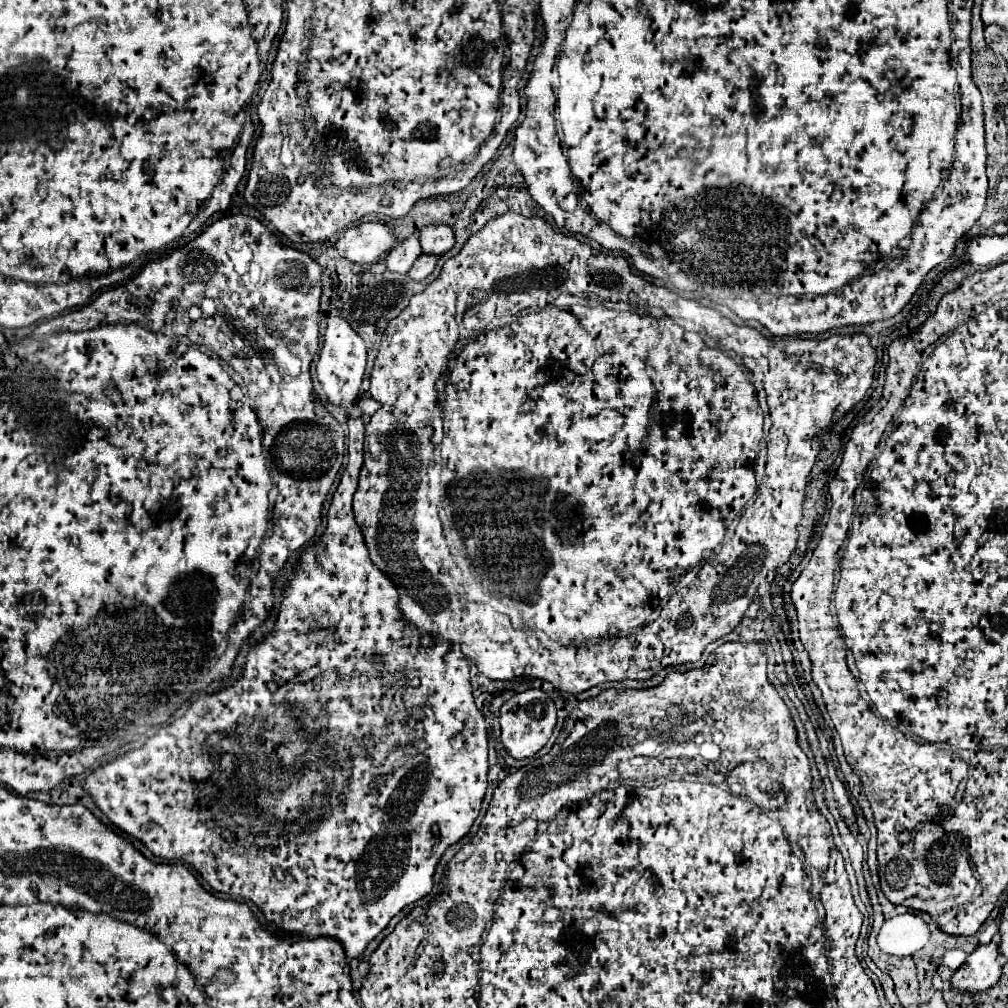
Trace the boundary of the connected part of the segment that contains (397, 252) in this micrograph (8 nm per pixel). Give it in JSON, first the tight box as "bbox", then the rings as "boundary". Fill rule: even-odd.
{"bbox":[385,233,421,273],"boundary":[[[413,233],[413,235],[409,235],[405,241],[401,241],[399,245],[395,245],[389,251],[385,263],[395,273],[407,273],[419,255],[421,255],[419,233]]]}

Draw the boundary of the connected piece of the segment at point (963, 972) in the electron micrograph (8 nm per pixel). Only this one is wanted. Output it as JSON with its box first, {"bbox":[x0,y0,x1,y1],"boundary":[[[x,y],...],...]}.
{"bbox":[951,939,1001,993],"boundary":[[[997,939],[975,949],[967,961],[951,977],[951,989],[959,993],[981,993],[991,989],[1001,977],[1001,965],[997,963],[999,949]]]}

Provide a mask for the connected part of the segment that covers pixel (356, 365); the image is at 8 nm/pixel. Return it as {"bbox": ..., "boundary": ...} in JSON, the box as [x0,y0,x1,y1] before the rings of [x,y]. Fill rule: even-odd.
{"bbox":[317,315,365,417],"boundary":[[[327,315],[327,329],[323,335],[323,349],[321,349],[321,357],[317,363],[317,377],[319,383],[323,385],[327,397],[343,407],[349,417],[361,417],[363,413],[357,407],[357,391],[363,379],[363,371],[365,371],[365,343],[363,339],[351,329],[351,325],[343,319],[343,317],[335,317],[335,315]]]}

